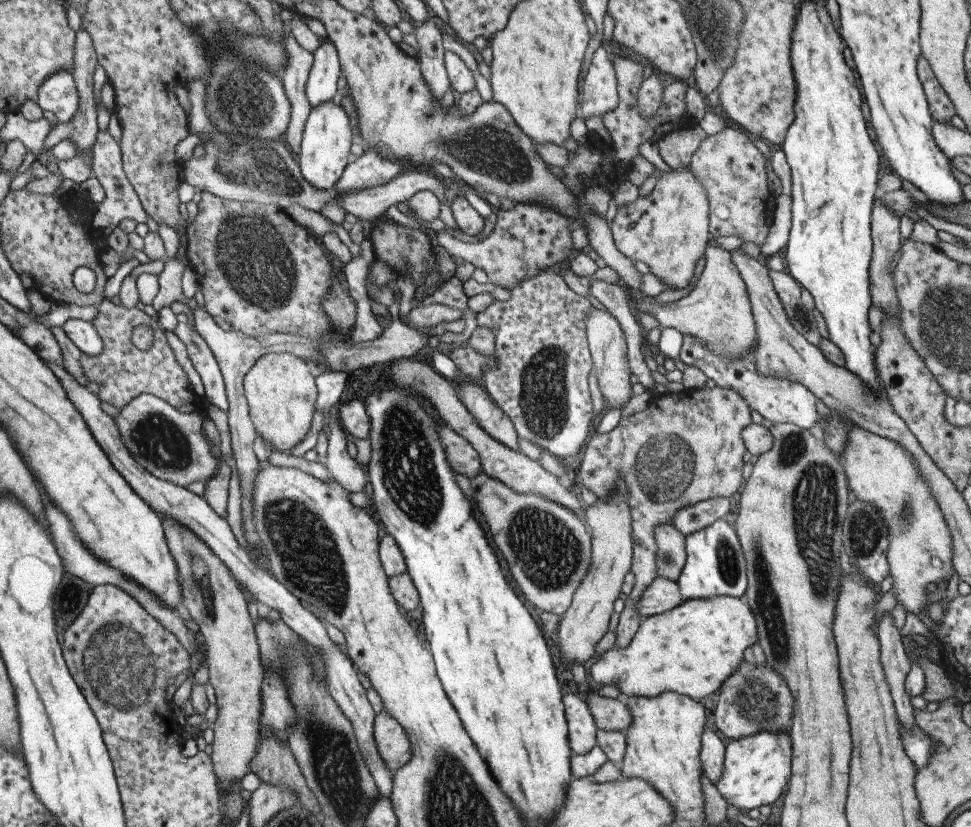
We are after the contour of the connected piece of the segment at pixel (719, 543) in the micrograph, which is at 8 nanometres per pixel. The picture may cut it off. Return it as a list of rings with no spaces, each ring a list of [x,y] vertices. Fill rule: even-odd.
[[[731,517],[720,518],[688,536],[684,536],[686,562],[677,583],[684,600],[743,596],[747,589],[746,558]]]

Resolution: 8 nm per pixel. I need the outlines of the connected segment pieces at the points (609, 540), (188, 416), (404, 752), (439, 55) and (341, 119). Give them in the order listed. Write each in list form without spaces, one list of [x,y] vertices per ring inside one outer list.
[[[618,478],[616,490],[606,498],[597,498],[594,505],[587,506],[584,512],[585,523],[591,536],[590,568],[576,588],[570,608],[562,616],[558,625],[558,640],[562,662],[570,671],[572,664],[585,664],[593,658],[598,642],[609,631],[610,616],[614,612],[614,602],[620,596],[621,586],[633,559],[632,520],[628,506],[628,486]]]
[[[140,394],[130,400],[118,416],[112,416],[112,420],[120,430],[124,446],[140,466],[160,480],[187,488],[194,482],[207,483],[220,470],[217,451],[208,444],[208,437],[202,429],[209,400],[204,399],[203,404],[202,409],[182,413],[157,396]]]
[[[384,709],[375,715],[373,727],[378,754],[386,762],[388,770],[394,773],[412,758],[412,744],[406,730]]]
[[[431,16],[426,18],[426,22],[416,25],[415,34],[420,46],[420,72],[430,88],[430,94],[436,100],[441,100],[444,92],[450,88],[444,62],[442,30],[434,22],[434,16]]]
[[[337,99],[328,100],[316,108],[311,108],[305,122],[300,158],[298,158],[302,176],[318,190],[332,188],[340,180],[344,169],[352,159],[350,148],[355,140],[357,139],[354,126]]]

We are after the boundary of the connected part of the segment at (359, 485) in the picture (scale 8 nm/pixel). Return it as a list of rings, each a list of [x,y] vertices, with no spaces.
[[[333,410],[328,420],[330,432],[325,467],[334,480],[342,484],[342,488],[350,493],[360,492],[369,481],[367,472],[348,454],[347,442],[350,436],[342,428],[340,418],[335,413]]]

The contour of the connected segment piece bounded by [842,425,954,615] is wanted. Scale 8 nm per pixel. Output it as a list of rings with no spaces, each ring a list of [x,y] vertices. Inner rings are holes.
[[[853,425],[842,452],[850,495],[872,504],[890,526],[888,566],[892,592],[907,612],[920,614],[928,606],[928,584],[943,583],[952,578],[952,534],[930,486],[918,472],[918,464],[906,448],[897,442],[872,434]]]

